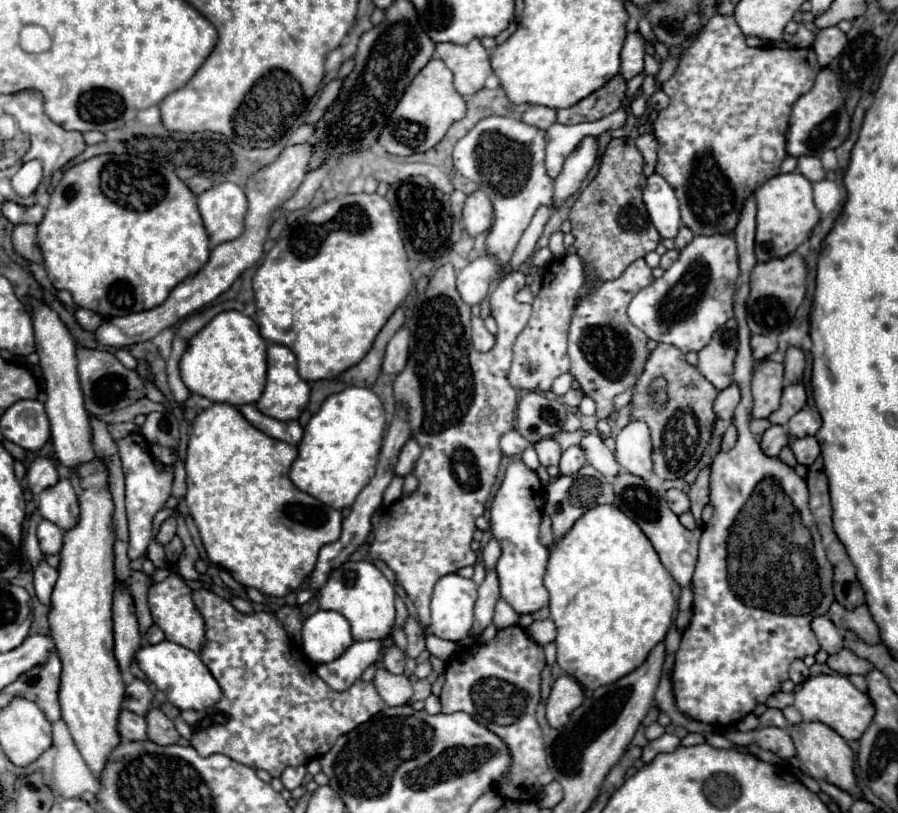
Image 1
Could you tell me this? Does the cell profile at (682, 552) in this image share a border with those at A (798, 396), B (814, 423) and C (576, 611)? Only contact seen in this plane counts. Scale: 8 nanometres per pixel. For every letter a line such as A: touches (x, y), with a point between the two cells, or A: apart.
A: apart
B: apart
C: touches (648, 539)

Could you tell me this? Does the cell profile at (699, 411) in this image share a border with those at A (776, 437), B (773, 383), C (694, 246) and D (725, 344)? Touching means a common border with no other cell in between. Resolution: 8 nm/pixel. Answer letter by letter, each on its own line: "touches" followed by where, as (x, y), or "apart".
A: apart
B: apart
C: touches (672, 345)
D: touches (706, 378)

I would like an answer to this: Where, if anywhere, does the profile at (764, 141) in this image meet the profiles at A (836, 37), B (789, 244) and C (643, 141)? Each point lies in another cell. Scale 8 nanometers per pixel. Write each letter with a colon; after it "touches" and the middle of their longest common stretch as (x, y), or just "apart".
A: touches (816, 57)
B: touches (764, 182)
C: touches (656, 150)

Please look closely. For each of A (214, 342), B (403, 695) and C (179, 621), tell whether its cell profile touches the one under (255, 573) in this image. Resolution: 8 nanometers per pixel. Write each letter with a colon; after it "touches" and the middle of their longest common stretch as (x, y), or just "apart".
A: touches (226, 403)
B: apart
C: apart

